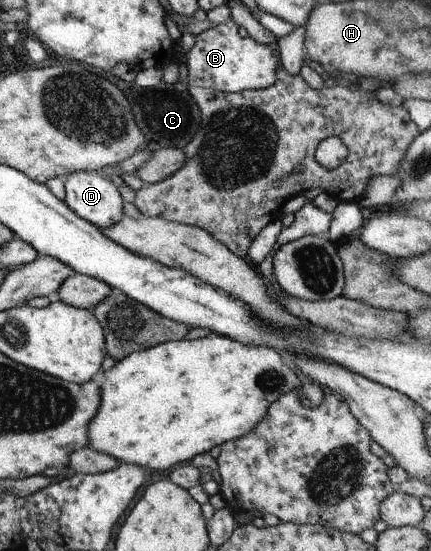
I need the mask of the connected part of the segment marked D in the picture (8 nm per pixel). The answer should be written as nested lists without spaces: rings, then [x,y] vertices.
[[[73,171],[64,177],[65,202],[79,217],[99,229],[115,225],[124,215],[119,189],[99,171]]]

